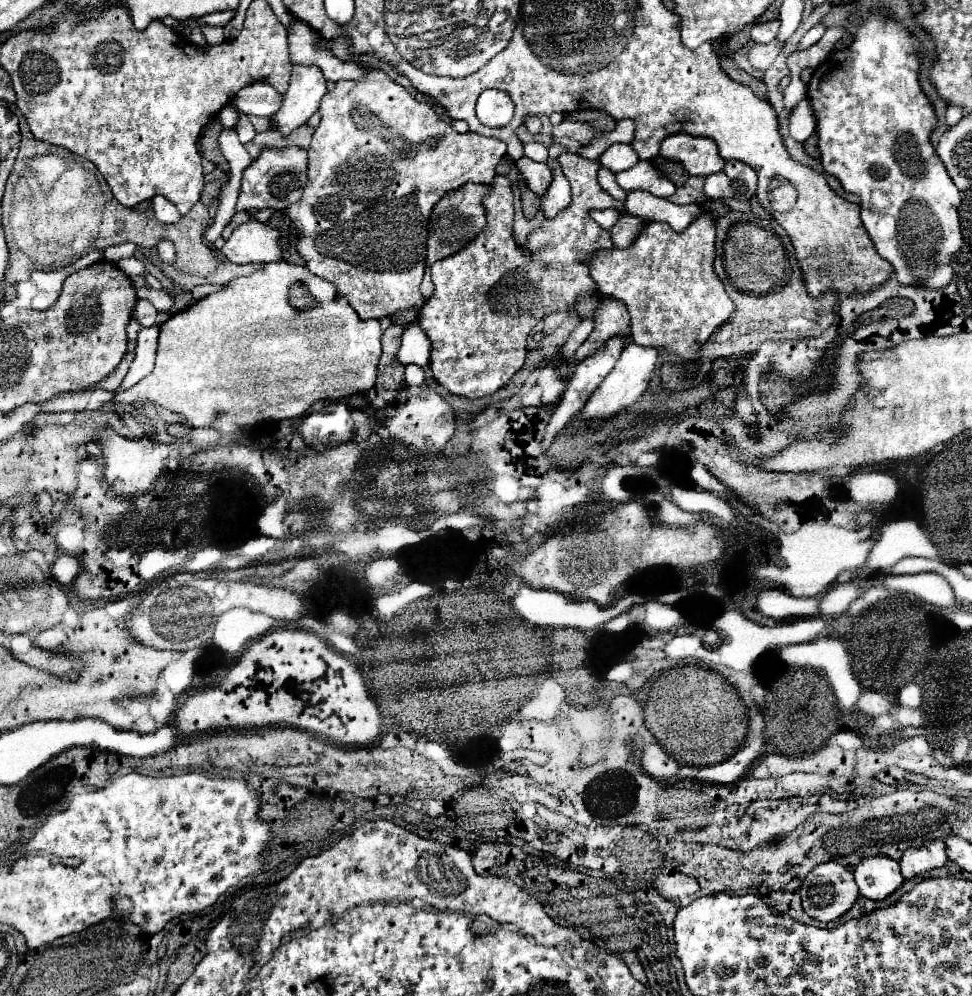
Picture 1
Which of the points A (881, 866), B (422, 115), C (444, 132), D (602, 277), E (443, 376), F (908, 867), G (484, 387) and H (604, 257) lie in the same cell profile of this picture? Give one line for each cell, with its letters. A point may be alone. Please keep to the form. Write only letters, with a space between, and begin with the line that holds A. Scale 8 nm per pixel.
A
B C
D H
E G
F

